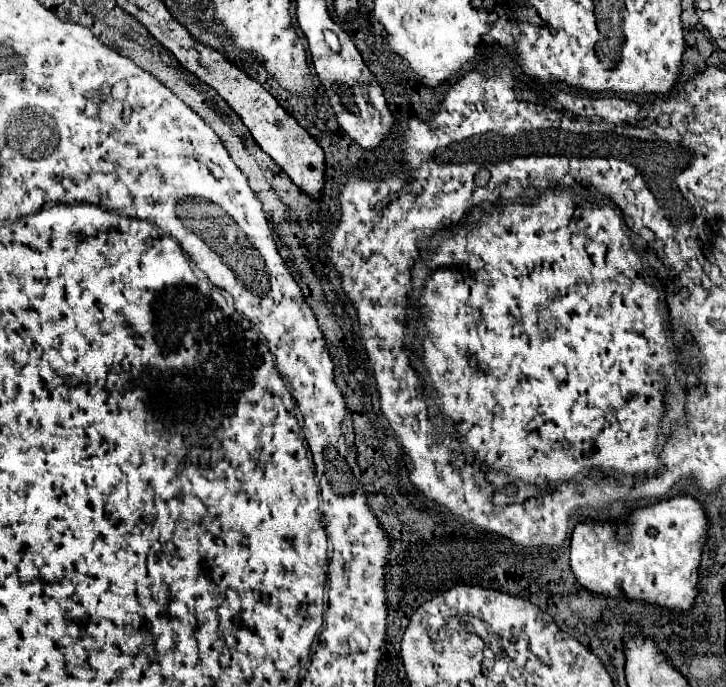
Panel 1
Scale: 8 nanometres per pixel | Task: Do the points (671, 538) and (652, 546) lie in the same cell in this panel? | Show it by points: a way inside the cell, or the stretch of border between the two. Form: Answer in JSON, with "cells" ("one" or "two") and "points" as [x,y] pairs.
{"cells":"one","points":[[660,537]]}

